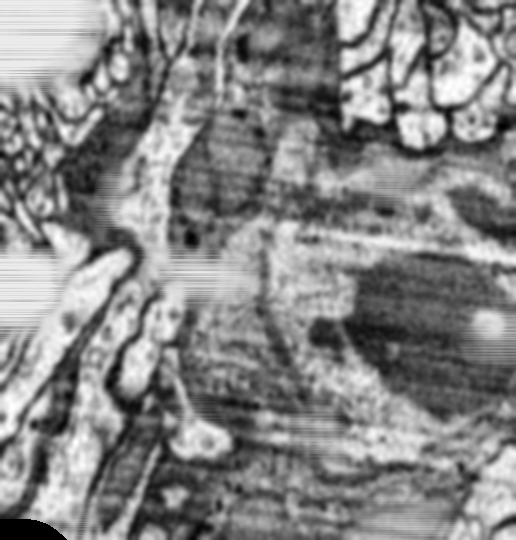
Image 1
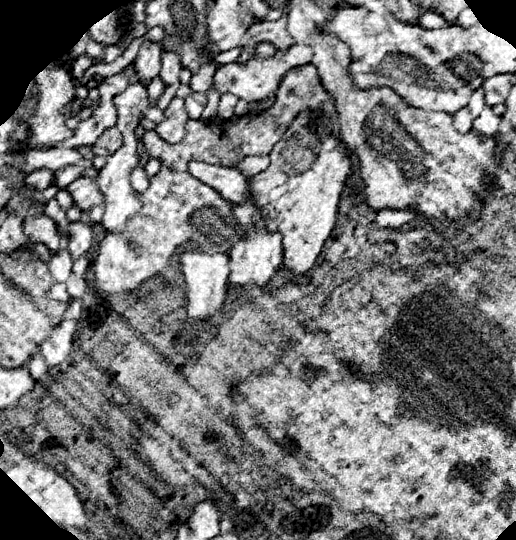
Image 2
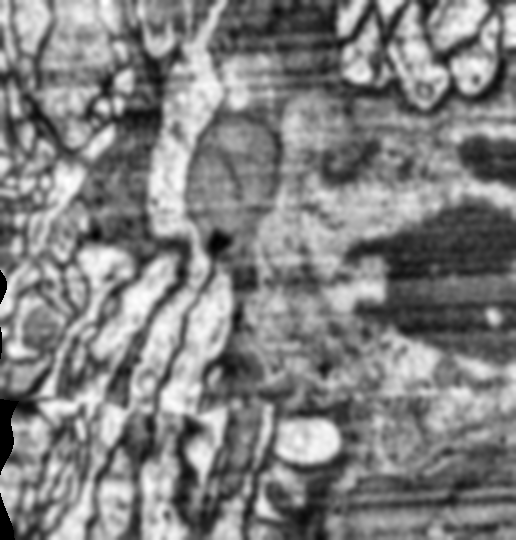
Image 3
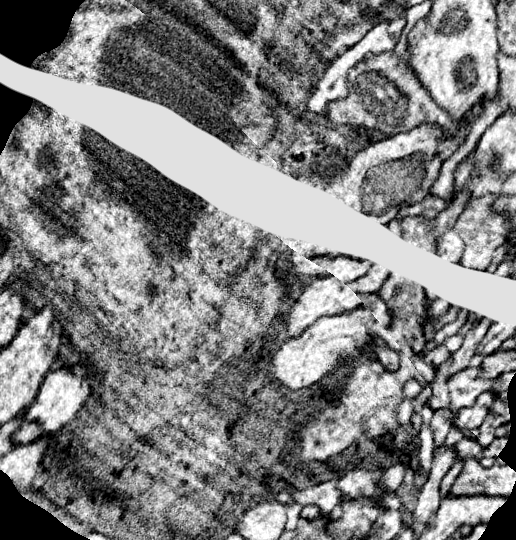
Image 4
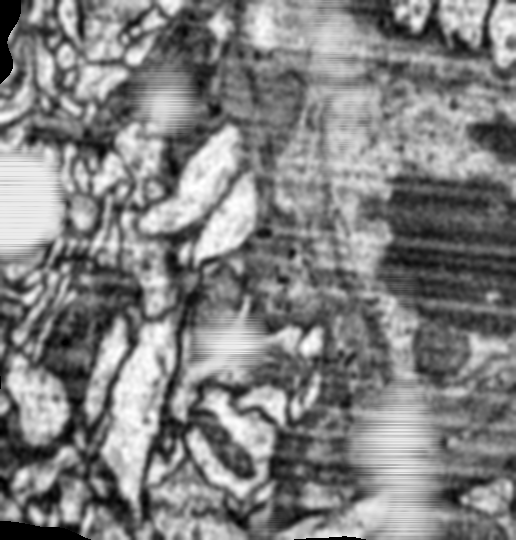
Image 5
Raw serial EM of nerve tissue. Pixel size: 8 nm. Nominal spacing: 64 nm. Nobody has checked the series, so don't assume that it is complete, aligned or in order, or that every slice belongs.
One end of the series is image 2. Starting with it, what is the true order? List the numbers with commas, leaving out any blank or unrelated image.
2, 4, 5, 3, 1

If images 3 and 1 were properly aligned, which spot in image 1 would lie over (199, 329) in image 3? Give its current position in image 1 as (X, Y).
(156, 317)

